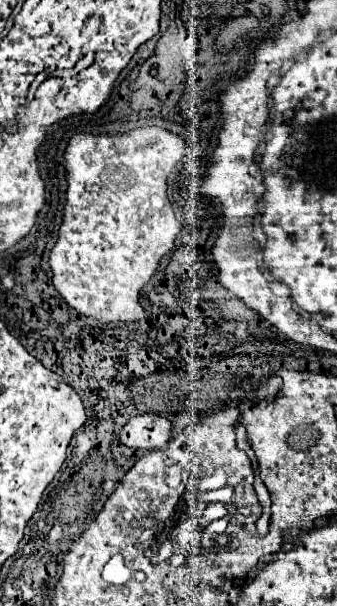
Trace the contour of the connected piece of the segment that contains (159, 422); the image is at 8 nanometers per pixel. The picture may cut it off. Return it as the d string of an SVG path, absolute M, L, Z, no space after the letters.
M145 413L137 415L119 431L121 443L139 449L165 449L171 441L173 423L161 415Z

